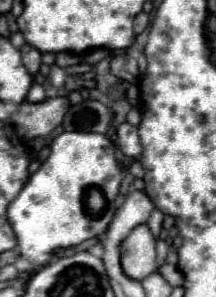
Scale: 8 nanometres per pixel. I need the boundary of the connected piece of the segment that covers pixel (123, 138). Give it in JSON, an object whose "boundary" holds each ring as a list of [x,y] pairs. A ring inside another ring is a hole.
{"boundary":[[[122,123],[118,127],[118,147],[126,157],[140,161],[142,143],[140,143],[140,135],[138,135],[138,127],[134,127],[130,123]]]}

